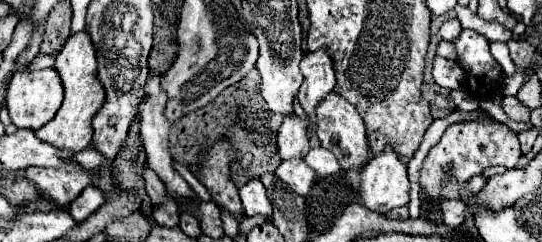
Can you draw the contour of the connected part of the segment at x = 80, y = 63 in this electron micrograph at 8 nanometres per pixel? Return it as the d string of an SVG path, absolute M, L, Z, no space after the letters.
M80 31L68 37L64 43L64 49L56 57L54 67L58 69L62 83L64 83L64 103L54 115L52 121L42 125L36 133L36 137L46 139L48 143L54 143L56 147L64 147L64 151L82 151L92 141L92 119L102 109L106 101L106 89L98 79L98 61L96 61L96 47L92 43L92 37L88 31Z

